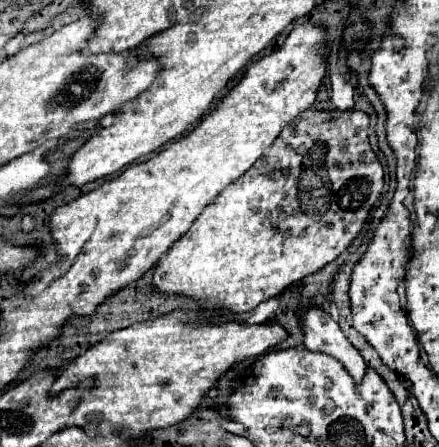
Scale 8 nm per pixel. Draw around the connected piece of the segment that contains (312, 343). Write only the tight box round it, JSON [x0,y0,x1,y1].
[299,307,367,381]

